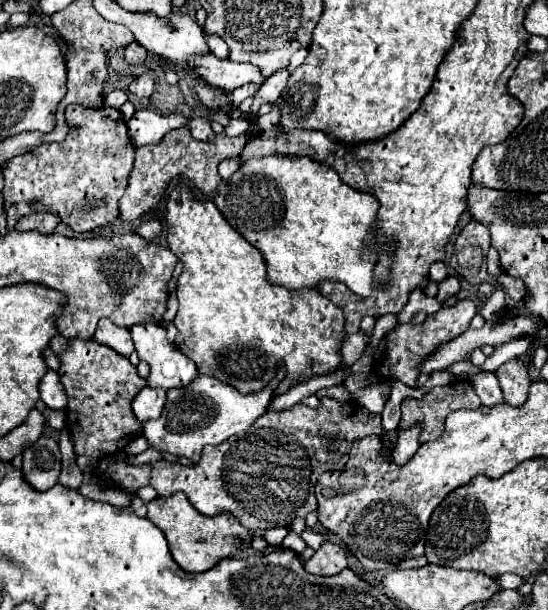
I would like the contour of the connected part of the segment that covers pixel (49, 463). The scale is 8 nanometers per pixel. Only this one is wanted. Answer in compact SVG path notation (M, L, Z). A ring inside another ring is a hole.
M40 437L32 447L24 451L24 479L38 491L46 491L58 483L62 469L60 447L52 437Z

